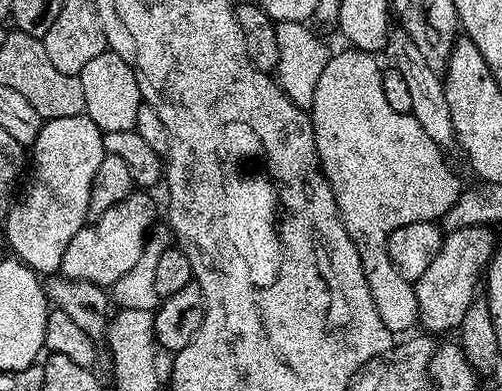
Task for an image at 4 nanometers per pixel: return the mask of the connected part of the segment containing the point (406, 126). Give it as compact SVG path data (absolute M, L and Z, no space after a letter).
M347 49L348 51L340 51L329 58L326 69L322 69L322 77L318 77L318 85L314 89L314 101L310 108L312 116L312 128L316 134L316 152L320 158L320 165L324 168L324 176L328 179L328 184L332 187L334 193L334 201L338 205L338 213L342 222L346 223L346 233L350 233L350 241L354 241L354 245L358 249L358 257L362 261L362 269L366 273L366 285L370 285L370 297L374 297L374 305L378 309L378 317L382 317L382 325L386 325L393 333L400 331L408 331L414 328L420 322L420 314L418 313L418 299L416 297L416 288L413 284L406 281L406 277L402 277L402 273L398 273L398 269L388 259L388 234L391 229L402 229L402 225L414 225L418 221L443 220L444 214L456 203L462 194L462 186L460 187L460 179L454 172L448 168L448 163L444 160L445 152L426 135L426 129L422 129L422 125L418 125L418 121L413 115L403 115L402 113L394 113L394 109L390 109L389 103L386 101L386 93L382 93L382 77L384 71L382 67L376 64L377 56L371 51L358 51L355 49Z

